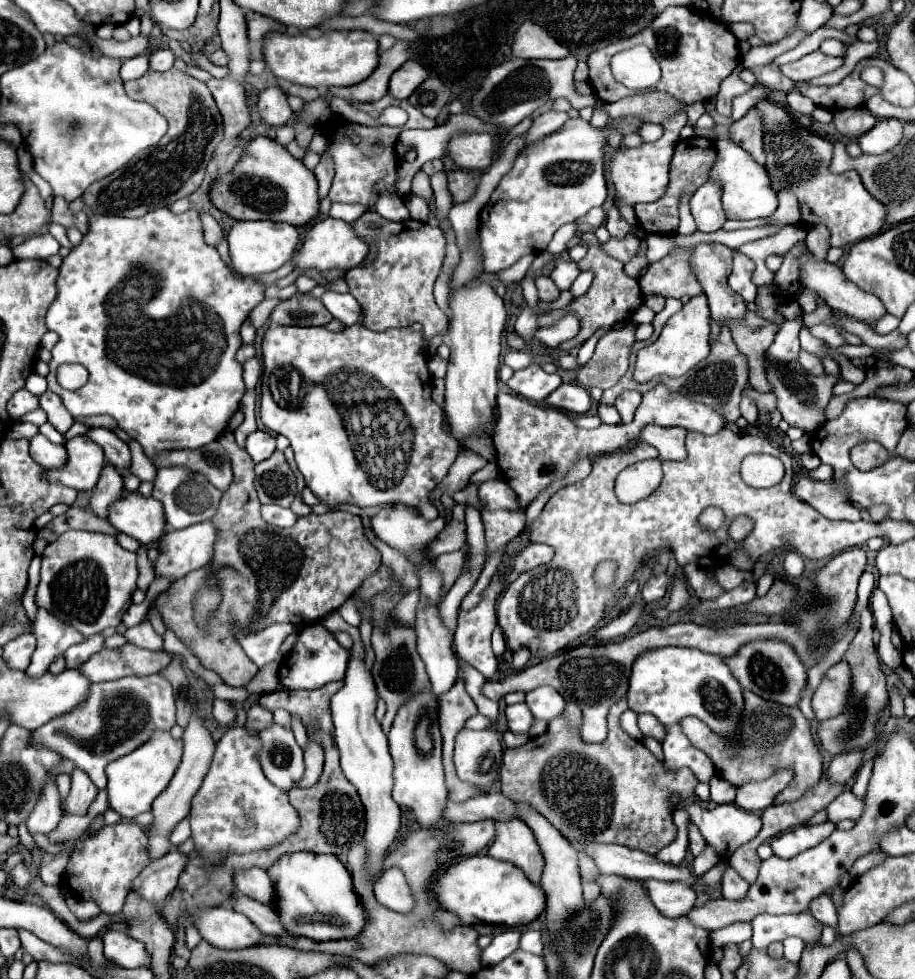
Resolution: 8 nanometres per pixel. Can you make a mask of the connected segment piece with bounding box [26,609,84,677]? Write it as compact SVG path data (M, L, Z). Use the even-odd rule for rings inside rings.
M38 609L36 621L32 625L32 633L38 639L38 647L32 655L32 663L26 669L28 677L40 677L48 671L50 663L60 657L70 645L82 643L84 637L74 629L50 615L44 609Z

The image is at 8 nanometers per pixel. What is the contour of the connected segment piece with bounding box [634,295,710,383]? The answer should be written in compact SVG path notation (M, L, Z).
M696 295L682 307L680 313L676 313L668 319L660 337L654 343L650 343L638 351L634 379L638 383L650 383L658 375L680 377L680 375L688 373L692 367L696 367L696 363L700 363L704 357L708 357L708 351L710 351L708 335L710 335L708 301L706 301L706 295Z

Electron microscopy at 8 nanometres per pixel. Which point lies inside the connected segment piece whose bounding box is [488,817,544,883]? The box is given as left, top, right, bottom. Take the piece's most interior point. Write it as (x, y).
(514, 842)

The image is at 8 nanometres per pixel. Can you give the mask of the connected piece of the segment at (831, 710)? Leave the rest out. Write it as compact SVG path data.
M848 663L832 665L826 671L820 687L812 695L812 707L818 721L844 713L850 705L850 695L852 695L852 673Z

